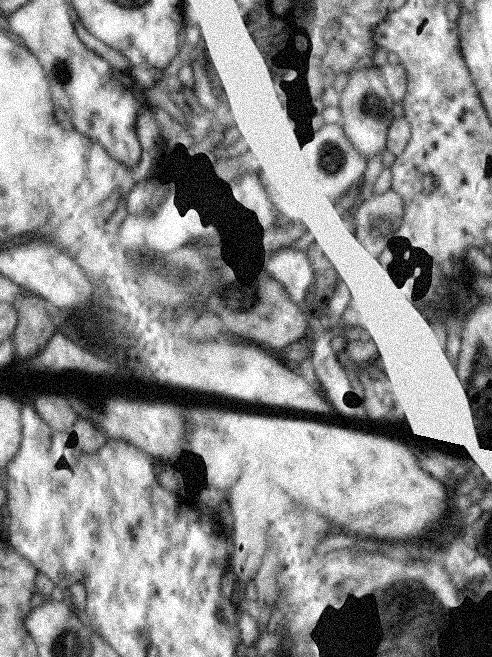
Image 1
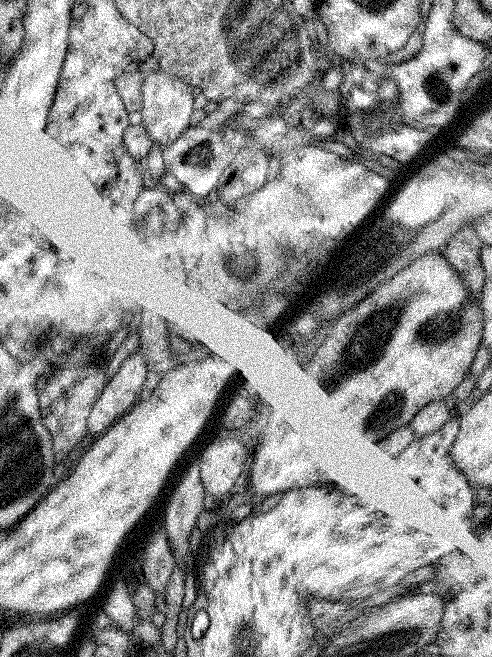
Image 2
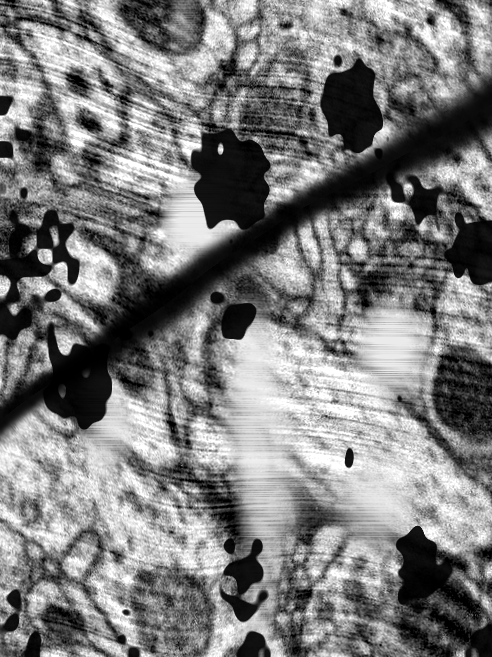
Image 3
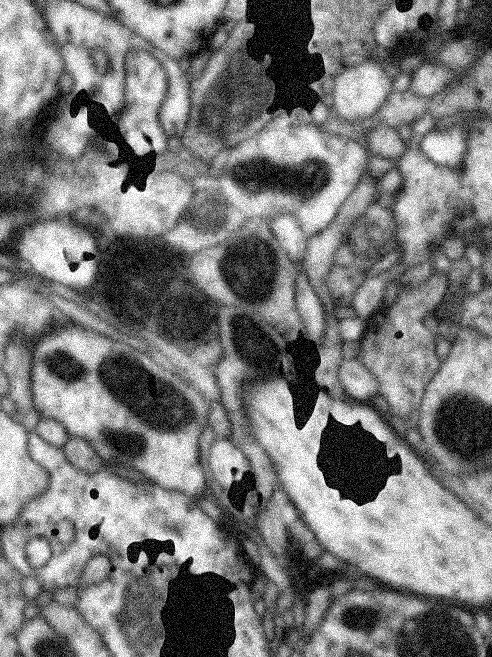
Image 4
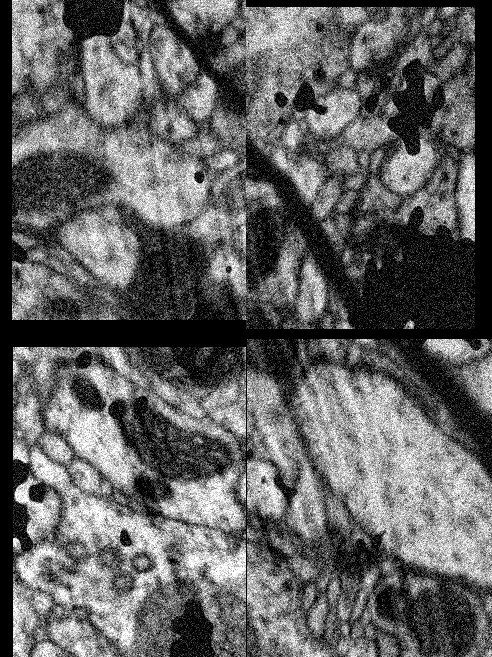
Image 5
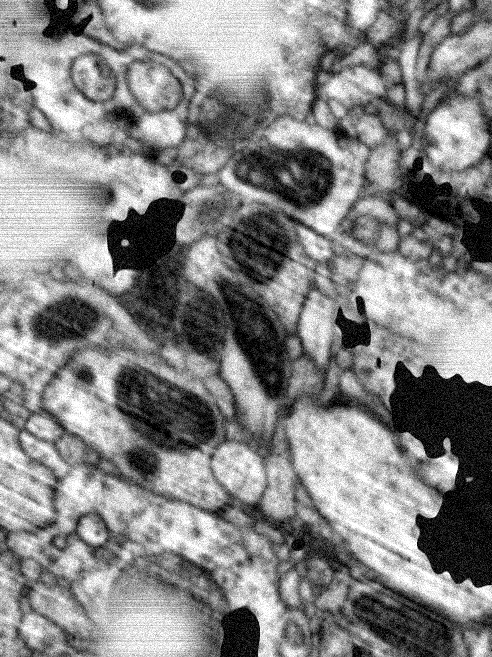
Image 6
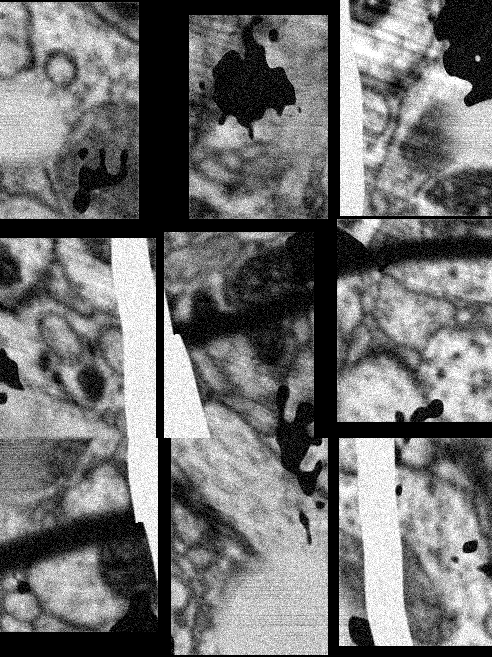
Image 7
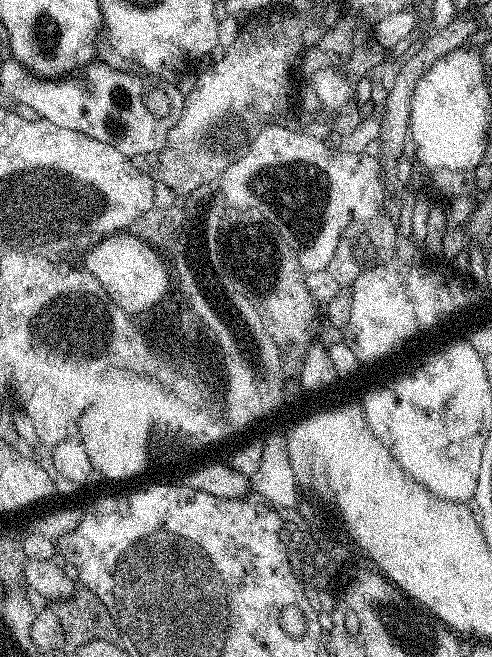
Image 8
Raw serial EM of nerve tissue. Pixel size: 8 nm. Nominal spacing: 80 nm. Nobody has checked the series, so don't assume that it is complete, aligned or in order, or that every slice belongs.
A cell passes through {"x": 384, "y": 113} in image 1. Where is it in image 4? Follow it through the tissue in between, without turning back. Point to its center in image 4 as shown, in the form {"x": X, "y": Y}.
{"x": 358, "y": 91}

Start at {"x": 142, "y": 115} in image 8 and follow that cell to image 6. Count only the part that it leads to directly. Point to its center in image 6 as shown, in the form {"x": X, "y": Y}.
{"x": 47, "y": 59}

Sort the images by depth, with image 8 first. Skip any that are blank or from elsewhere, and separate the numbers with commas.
8, 7, 6, 5, 4, 3, 2, 1

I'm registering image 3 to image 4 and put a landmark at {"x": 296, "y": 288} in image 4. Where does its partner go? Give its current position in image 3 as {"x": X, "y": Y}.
{"x": 302, "y": 236}

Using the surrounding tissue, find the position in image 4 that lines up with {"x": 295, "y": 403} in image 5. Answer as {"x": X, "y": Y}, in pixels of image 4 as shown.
{"x": 277, "y": 417}

